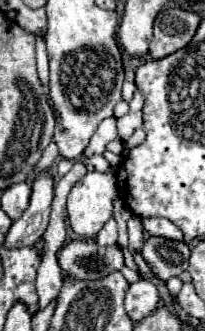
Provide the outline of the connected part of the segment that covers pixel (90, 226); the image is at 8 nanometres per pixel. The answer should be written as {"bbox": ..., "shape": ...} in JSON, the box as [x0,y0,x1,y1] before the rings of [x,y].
{"bbox":[67,172,119,238],"shape":[[[87,172],[73,186],[67,202],[67,220],[75,234],[95,238],[113,216],[113,202],[119,198],[115,172]]]}

